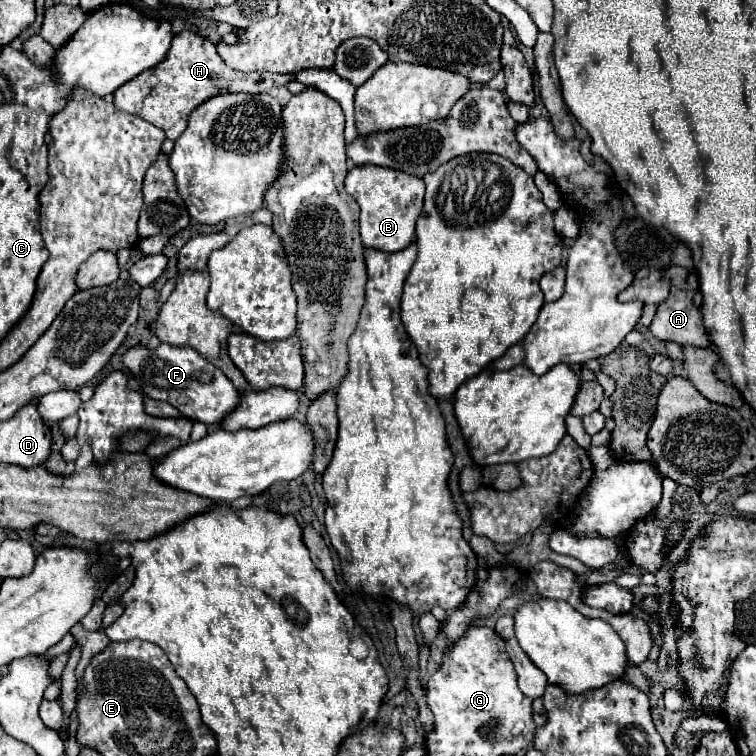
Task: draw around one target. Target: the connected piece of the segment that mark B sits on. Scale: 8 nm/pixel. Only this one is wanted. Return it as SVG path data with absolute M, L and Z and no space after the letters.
M354 166L346 176L346 192L360 206L360 236L366 248L382 252L398 252L414 240L416 220L422 214L424 180L406 176L406 172L394 172L394 168Z

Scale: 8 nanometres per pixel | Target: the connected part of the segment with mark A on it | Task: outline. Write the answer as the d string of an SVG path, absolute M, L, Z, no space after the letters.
M670 266L664 272L666 280L670 280L670 296L658 304L656 316L650 324L650 332L658 338L658 340L672 340L678 342L680 346L688 344L688 346L708 346L708 336L704 332L702 326L702 316L700 316L700 308L692 302L694 294L698 292L698 274L696 270L688 270L688 268L680 268L680 266Z

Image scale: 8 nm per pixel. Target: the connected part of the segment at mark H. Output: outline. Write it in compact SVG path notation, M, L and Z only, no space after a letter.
M180 32L174 36L170 52L166 54L166 60L158 64L158 68L150 68L150 72L142 72L142 76L136 76L130 80L130 84L124 84L114 92L114 106L122 112L136 114L144 118L146 122L152 122L154 126L162 128L170 140L176 140L184 130L188 122L188 114L200 106L204 100L226 92L266 92L274 84L284 86L286 82L294 80L290 74L270 74L270 72L238 72L224 64L224 60L216 52L216 44L206 40L204 36L196 32Z

